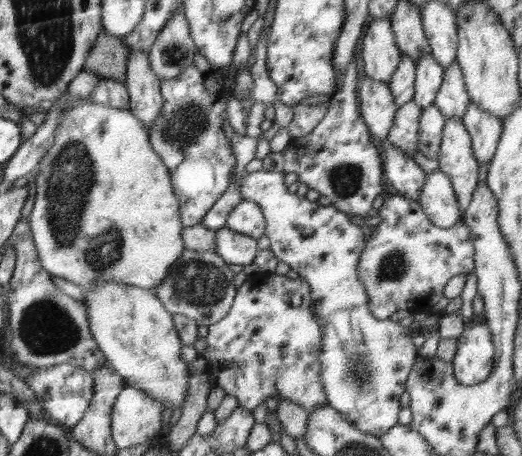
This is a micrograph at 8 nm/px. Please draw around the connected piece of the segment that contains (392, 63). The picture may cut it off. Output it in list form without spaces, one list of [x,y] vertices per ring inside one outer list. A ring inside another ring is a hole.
[[[389,18],[370,19],[361,47],[365,76],[389,85],[391,76],[399,66],[401,54]]]

